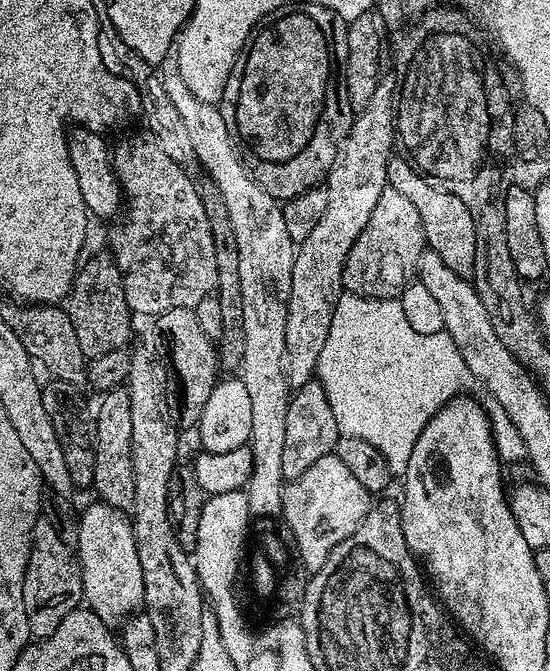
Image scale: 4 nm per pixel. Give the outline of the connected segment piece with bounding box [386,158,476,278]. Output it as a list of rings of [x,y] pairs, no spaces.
[[[394,158],[386,166],[388,183],[394,190],[406,194],[410,203],[418,209],[418,214],[422,218],[422,230],[424,231],[425,245],[454,274],[468,278],[472,275],[472,255],[474,254],[474,218],[470,218],[470,210],[466,210],[466,202],[458,198],[458,194],[450,194],[439,184],[433,182],[423,172],[412,167],[411,163],[404,158]]]

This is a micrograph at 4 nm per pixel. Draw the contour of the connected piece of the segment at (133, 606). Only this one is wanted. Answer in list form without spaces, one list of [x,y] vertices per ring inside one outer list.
[[[95,502],[78,516],[75,551],[80,562],[83,603],[107,628],[119,629],[122,621],[144,607],[142,562],[138,562],[132,521],[121,509]]]

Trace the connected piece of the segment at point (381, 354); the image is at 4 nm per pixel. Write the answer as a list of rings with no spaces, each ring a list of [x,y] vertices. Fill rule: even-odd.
[[[341,294],[338,298],[330,334],[326,334],[326,346],[322,346],[314,372],[325,388],[339,431],[346,436],[366,438],[366,442],[386,458],[394,474],[406,470],[410,450],[414,450],[414,442],[430,417],[470,384],[466,362],[462,362],[462,354],[458,354],[458,346],[454,346],[449,332],[418,334],[418,330],[406,322],[399,299],[379,300],[351,294]]]

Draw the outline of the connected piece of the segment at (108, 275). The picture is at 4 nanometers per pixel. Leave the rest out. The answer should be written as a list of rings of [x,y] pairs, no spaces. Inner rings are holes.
[[[103,251],[94,253],[85,264],[83,261],[77,267],[66,297],[70,326],[74,326],[78,346],[82,346],[85,357],[88,358],[106,354],[115,348],[124,348],[127,345],[130,324],[134,321],[133,313],[128,310],[118,266],[112,261],[111,251]]]

